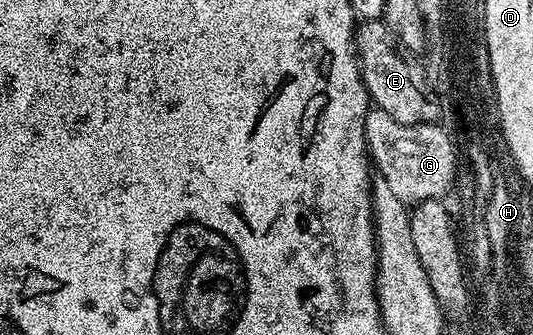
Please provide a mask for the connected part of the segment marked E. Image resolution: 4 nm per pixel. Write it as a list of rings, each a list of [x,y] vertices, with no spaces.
[[[362,21],[356,27],[355,41],[359,51],[361,79],[365,91],[369,93],[369,101],[376,109],[387,112],[391,120],[408,126],[420,122],[436,123],[440,119],[437,117],[443,112],[443,106],[438,95],[433,95],[433,86],[421,67],[422,59],[416,53],[406,50],[400,38],[385,27],[384,21]]]

